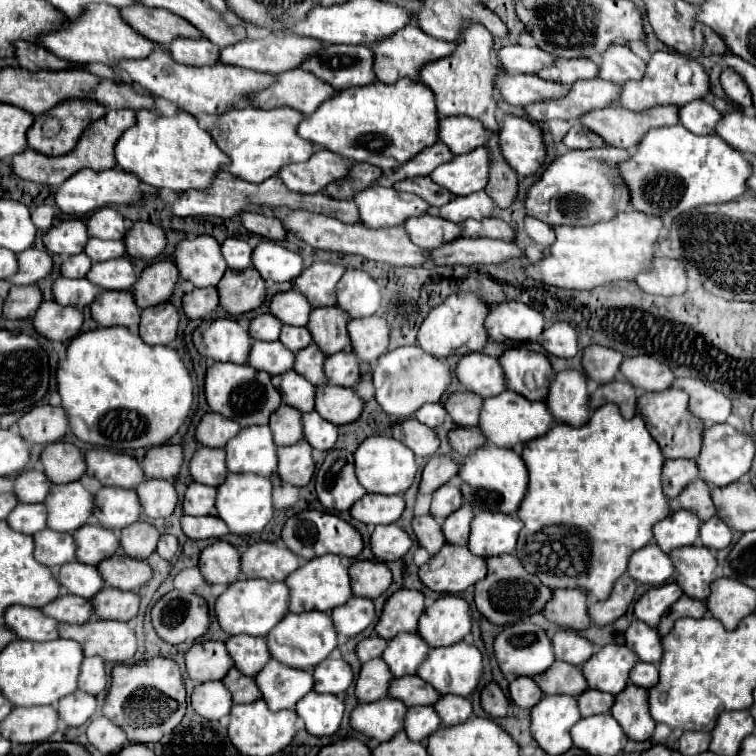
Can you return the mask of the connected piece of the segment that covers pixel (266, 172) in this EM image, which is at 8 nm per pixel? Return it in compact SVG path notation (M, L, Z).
M251 105L233 107L225 113L217 115L209 135L217 143L217 147L229 155L231 163L223 165L221 171L229 171L239 179L247 179L251 183L261 183L277 175L277 171L287 163L299 163L311 157L313 143L301 139L297 135L297 125L301 115L291 107L275 107L275 109L257 109Z

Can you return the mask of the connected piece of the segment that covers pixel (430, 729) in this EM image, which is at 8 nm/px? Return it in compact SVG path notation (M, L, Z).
M411 707L405 717L405 733L415 741L425 741L441 727L441 719L433 707Z

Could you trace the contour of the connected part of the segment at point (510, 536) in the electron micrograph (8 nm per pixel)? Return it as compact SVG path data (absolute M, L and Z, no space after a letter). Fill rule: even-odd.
M479 513L471 523L469 551L479 557L497 557L515 553L517 537L523 521L517 515L503 513Z

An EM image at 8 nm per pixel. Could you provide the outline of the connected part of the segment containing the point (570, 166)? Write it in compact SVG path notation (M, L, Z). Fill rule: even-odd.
M601 147L559 155L527 187L525 213L547 225L593 225L611 219L617 211L629 209L629 193L619 177L617 159L627 159L627 151Z

